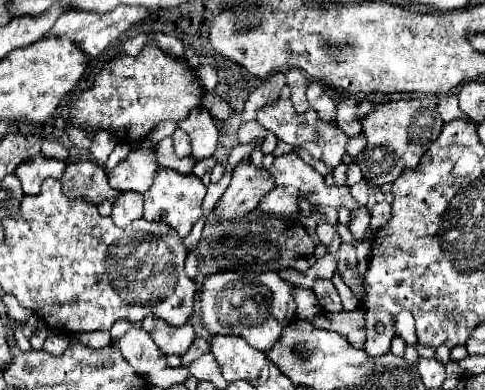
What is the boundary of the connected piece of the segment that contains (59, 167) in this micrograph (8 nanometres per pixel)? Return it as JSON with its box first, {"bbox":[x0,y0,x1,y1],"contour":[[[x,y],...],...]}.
{"bbox":[16,157,66,195],"contour":[[[32,157],[30,161],[24,161],[16,169],[16,177],[22,183],[24,195],[38,195],[42,183],[48,177],[62,177],[66,163],[56,159],[44,159],[44,157]]]}

